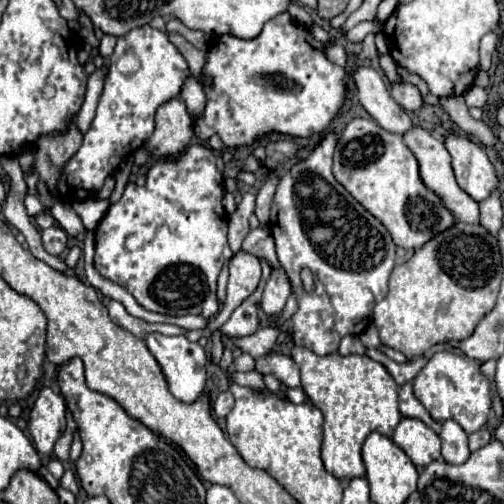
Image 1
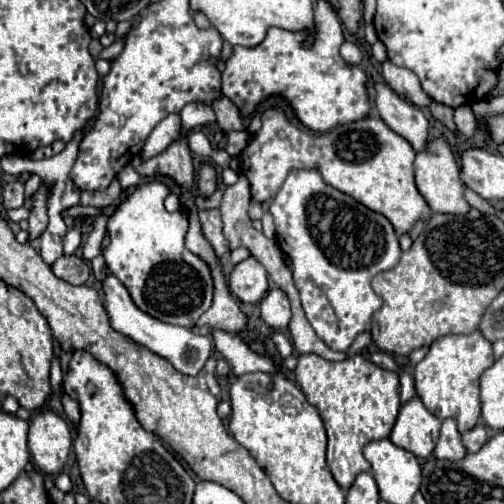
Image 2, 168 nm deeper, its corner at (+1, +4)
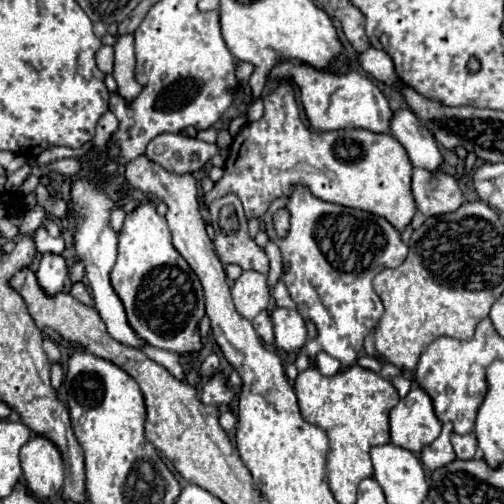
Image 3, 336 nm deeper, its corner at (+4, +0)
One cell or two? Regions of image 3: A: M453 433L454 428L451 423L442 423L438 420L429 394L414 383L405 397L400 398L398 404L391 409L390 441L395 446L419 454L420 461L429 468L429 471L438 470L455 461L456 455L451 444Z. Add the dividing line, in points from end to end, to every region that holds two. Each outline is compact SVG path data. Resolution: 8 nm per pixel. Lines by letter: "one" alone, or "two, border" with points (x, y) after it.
A: two, border (442, 423), (438, 436), (425, 445), (419, 454)

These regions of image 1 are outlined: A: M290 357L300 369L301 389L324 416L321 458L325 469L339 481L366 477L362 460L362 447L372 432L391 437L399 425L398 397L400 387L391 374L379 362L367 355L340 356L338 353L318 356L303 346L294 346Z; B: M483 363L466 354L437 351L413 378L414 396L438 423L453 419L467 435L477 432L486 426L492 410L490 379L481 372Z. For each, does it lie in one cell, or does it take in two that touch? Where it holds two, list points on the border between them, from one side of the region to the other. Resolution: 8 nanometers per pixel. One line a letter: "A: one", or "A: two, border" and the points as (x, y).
A: one
B: one

